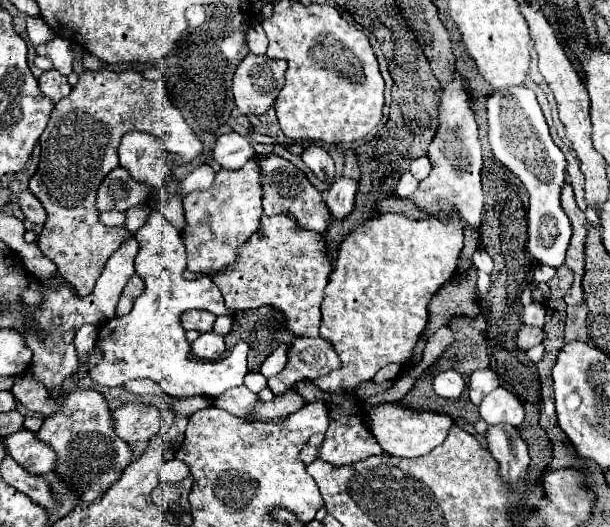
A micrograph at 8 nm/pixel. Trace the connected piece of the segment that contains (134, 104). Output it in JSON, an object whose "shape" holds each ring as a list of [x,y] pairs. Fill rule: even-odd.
{"shape":[[[72,45],[72,49],[76,53],[74,73],[78,73],[80,79],[72,87],[72,93],[68,97],[60,99],[50,113],[48,129],[44,129],[44,133],[40,137],[42,157],[40,157],[38,171],[30,179],[30,191],[40,199],[40,203],[44,205],[44,209],[48,213],[48,219],[46,219],[44,229],[40,233],[40,239],[38,239],[40,251],[52,263],[56,263],[58,273],[68,283],[72,283],[72,289],[76,291],[76,295],[86,297],[86,295],[92,293],[92,289],[94,289],[106,261],[110,259],[110,255],[128,237],[128,231],[124,227],[122,229],[106,227],[100,221],[100,217],[98,217],[100,213],[96,209],[96,191],[98,191],[102,179],[106,177],[106,173],[110,173],[118,165],[116,149],[118,149],[122,135],[128,133],[128,131],[154,133],[156,137],[162,139],[164,149],[168,149],[172,153],[182,153],[182,157],[188,159],[188,161],[192,161],[202,151],[202,143],[192,133],[192,129],[186,125],[182,113],[170,103],[170,99],[166,95],[164,81],[148,81],[138,71],[114,73],[114,71],[104,69],[100,73],[86,73],[86,69],[80,65],[82,49],[78,45]]]}

